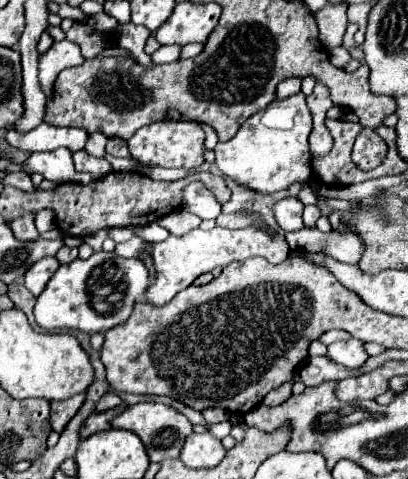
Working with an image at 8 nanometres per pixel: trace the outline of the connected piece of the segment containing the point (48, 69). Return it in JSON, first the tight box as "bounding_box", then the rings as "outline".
{"bounding_box":[39,40,85,100],"outline":[[[61,40],[49,48],[39,60],[39,80],[41,80],[41,90],[45,92],[47,100],[51,100],[51,90],[57,74],[69,66],[79,66],[83,64],[85,58],[81,54],[81,48],[73,44],[71,40]]]}

